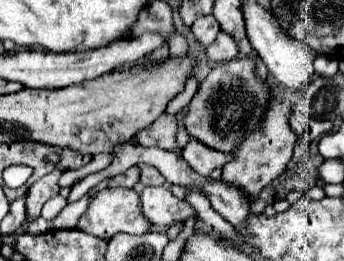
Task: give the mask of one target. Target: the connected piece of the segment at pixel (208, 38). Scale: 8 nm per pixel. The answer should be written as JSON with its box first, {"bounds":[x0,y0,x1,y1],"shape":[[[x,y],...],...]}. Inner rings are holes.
{"bounds":[191,16,219,48],"shape":[[[201,16],[201,18],[197,18],[195,22],[193,22],[193,26],[191,26],[191,32],[193,32],[193,36],[195,36],[195,40],[203,46],[203,48],[209,48],[211,44],[213,44],[213,40],[215,40],[215,36],[219,34],[219,24],[217,24],[217,20],[213,18],[213,16]]]}

